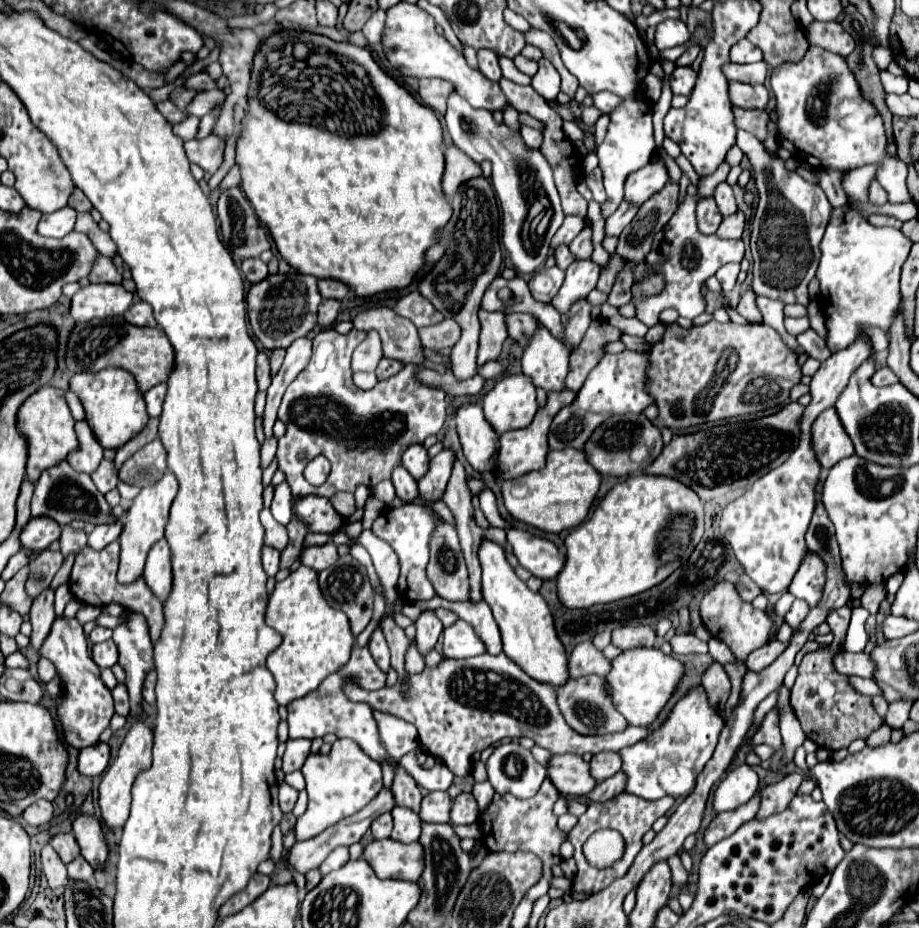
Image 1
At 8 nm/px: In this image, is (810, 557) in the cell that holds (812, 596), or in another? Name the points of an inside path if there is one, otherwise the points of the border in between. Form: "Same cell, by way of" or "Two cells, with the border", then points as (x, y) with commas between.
Same cell, by way of (803, 588)

